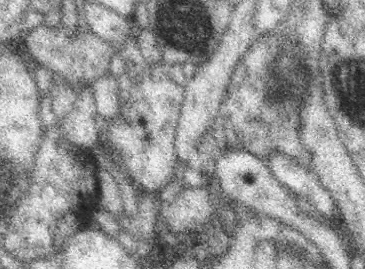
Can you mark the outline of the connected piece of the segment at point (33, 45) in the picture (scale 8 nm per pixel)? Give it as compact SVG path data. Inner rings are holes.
M38 25L28 31L17 41L19 47L26 49L26 57L33 65L45 65L53 75L68 78L74 83L82 80L92 81L109 72L109 63L112 57L108 43L96 36L92 31L78 33L76 37L69 37L64 26L58 29L48 29L46 25Z

